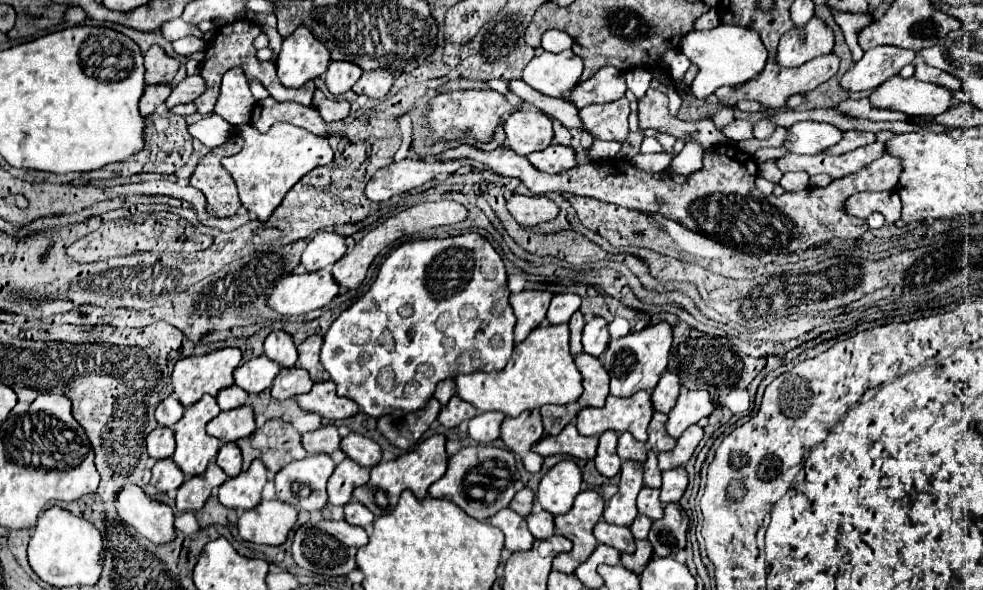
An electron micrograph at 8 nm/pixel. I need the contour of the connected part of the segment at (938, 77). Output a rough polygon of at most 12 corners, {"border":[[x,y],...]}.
{"border":[[919,62],[915,78],[951,92],[961,88],[955,76]]}

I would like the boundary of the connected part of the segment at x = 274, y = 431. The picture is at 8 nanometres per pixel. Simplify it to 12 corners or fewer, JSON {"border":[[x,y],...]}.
{"border":[[281,418],[267,420],[255,434],[267,444],[253,446],[255,436],[237,440],[243,468],[261,458],[279,472],[307,456],[301,434]]}

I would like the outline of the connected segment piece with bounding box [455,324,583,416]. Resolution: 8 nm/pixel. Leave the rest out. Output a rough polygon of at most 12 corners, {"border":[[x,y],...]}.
{"border":[[539,326],[499,372],[455,378],[479,412],[569,404],[569,328]]}

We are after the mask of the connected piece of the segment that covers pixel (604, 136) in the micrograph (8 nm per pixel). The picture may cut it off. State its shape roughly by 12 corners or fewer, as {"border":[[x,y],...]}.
{"border":[[629,100],[579,110],[585,130],[623,142],[629,134]]}

